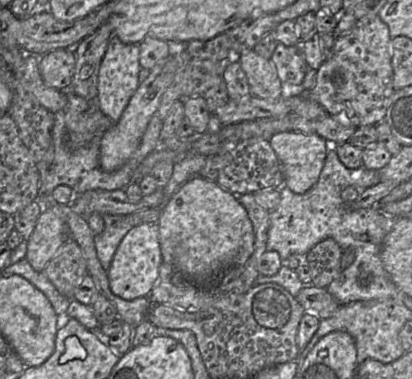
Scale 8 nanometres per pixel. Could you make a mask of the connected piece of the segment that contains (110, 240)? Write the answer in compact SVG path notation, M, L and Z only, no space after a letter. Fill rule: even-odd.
M101 215L104 220L104 230L94 236L94 244L100 264L107 271L121 240L133 226L128 215Z

